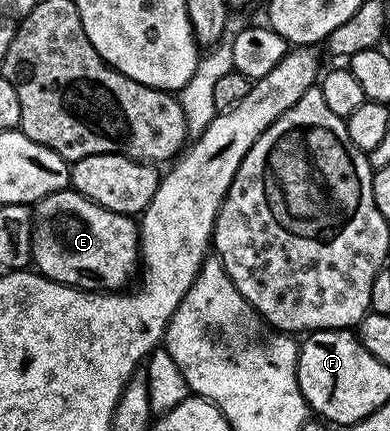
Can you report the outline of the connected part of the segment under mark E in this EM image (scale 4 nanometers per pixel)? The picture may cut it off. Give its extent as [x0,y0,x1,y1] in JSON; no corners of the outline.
[31,188,141,292]

